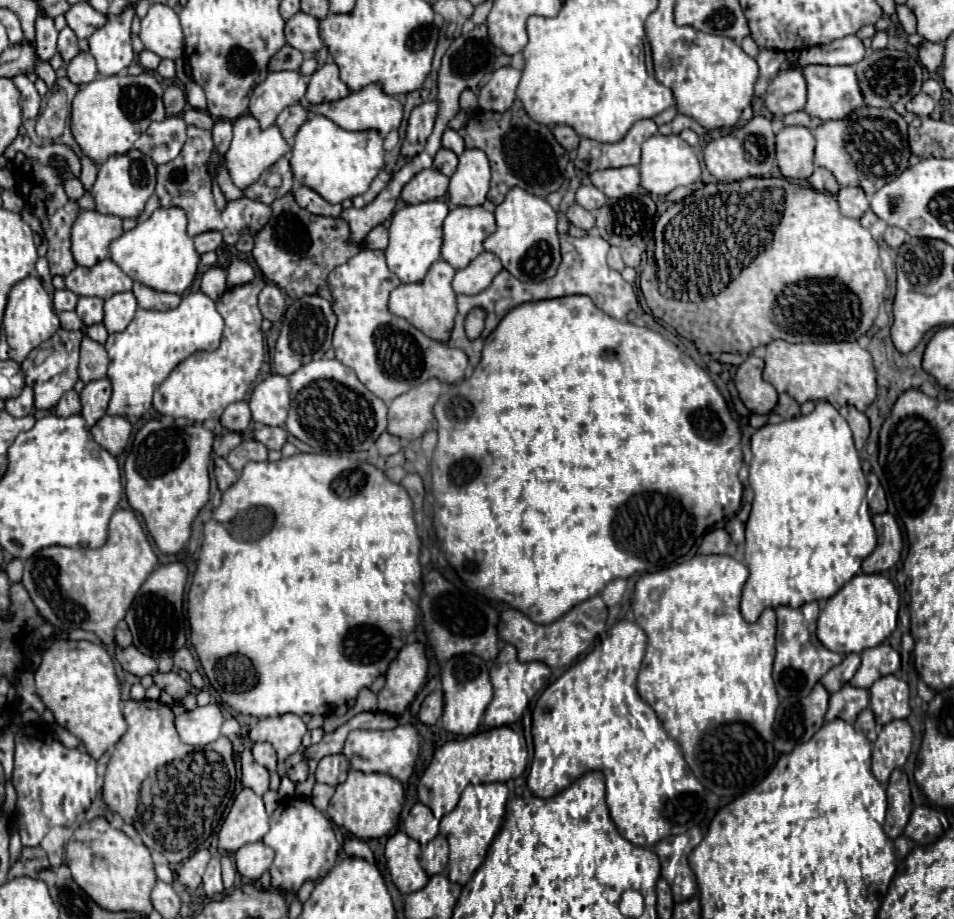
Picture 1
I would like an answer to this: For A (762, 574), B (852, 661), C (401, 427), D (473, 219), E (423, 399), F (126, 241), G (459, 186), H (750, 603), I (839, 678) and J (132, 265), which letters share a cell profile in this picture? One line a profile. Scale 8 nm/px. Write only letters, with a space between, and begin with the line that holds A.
A H
B I
C E
D
F J
G

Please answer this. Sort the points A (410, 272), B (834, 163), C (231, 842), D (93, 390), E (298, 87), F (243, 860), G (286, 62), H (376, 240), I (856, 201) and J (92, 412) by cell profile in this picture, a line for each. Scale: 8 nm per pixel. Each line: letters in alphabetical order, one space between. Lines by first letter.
A
B
C
D J
E
F
G
H
I

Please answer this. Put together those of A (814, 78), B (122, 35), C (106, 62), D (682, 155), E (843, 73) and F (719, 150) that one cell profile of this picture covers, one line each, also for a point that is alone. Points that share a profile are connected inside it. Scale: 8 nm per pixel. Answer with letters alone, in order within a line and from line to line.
A E
B C
D
F

